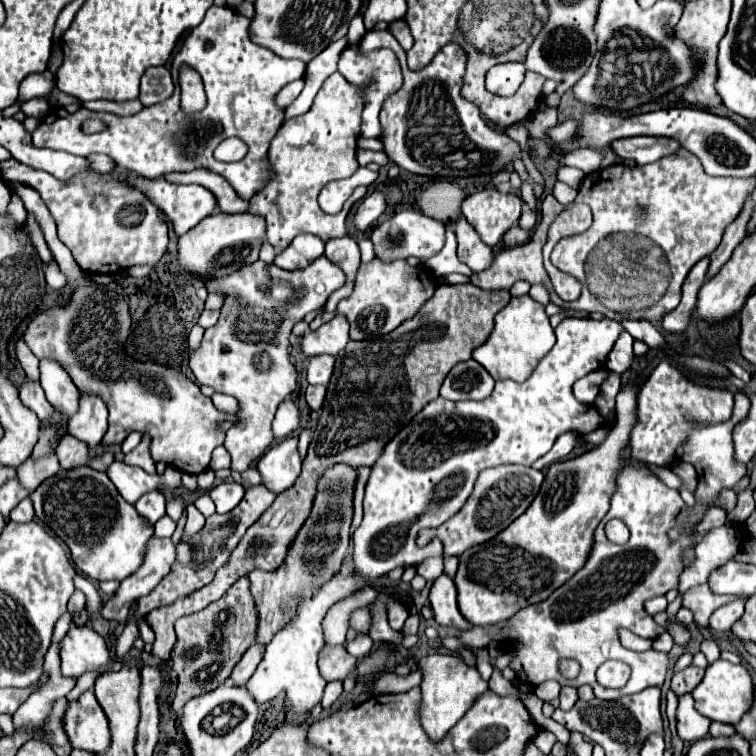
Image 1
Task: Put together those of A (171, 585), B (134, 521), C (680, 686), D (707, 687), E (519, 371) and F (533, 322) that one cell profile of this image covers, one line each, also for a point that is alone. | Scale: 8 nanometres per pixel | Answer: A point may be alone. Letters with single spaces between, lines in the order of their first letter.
A
B
C
D
E F

